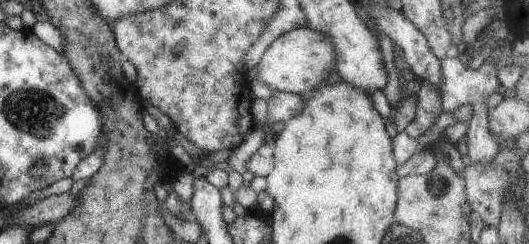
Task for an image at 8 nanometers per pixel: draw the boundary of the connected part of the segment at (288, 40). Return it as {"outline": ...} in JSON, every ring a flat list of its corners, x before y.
{"outline":[[296,27,275,38,257,62,256,78,270,88,282,92,307,96,325,82,326,76,335,70,336,61,329,37,308,27]]}

